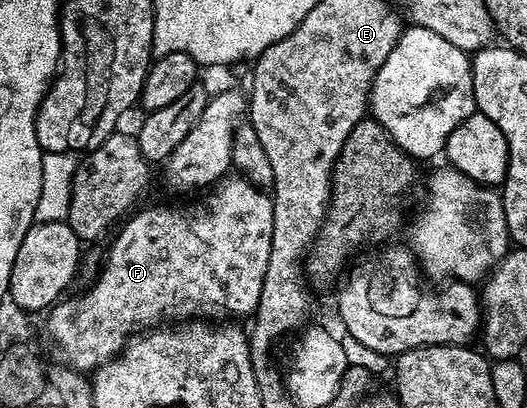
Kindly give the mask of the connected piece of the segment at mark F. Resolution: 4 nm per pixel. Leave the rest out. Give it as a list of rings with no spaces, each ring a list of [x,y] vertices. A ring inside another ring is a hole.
[[[227,176],[221,179],[207,194],[210,195],[206,198],[206,206],[198,206],[195,210],[173,210],[170,206],[154,206],[151,210],[139,209],[125,219],[124,225],[117,231],[117,234],[119,233],[118,239],[111,244],[110,251],[106,254],[106,263],[103,264],[98,279],[83,294],[78,294],[75,298],[63,297],[49,311],[48,317],[50,319],[46,322],[46,330],[50,333],[55,348],[62,353],[60,358],[63,363],[74,370],[93,372],[104,363],[118,357],[131,337],[139,332],[158,328],[163,324],[173,323],[175,320],[194,320],[199,316],[214,316],[210,314],[222,314],[218,316],[229,316],[234,320],[242,320],[238,318],[244,317],[245,314],[246,317],[253,315],[260,304],[260,288],[264,284],[264,272],[268,272],[268,256],[272,252],[274,199],[265,189],[252,185],[247,178],[241,176]]]

